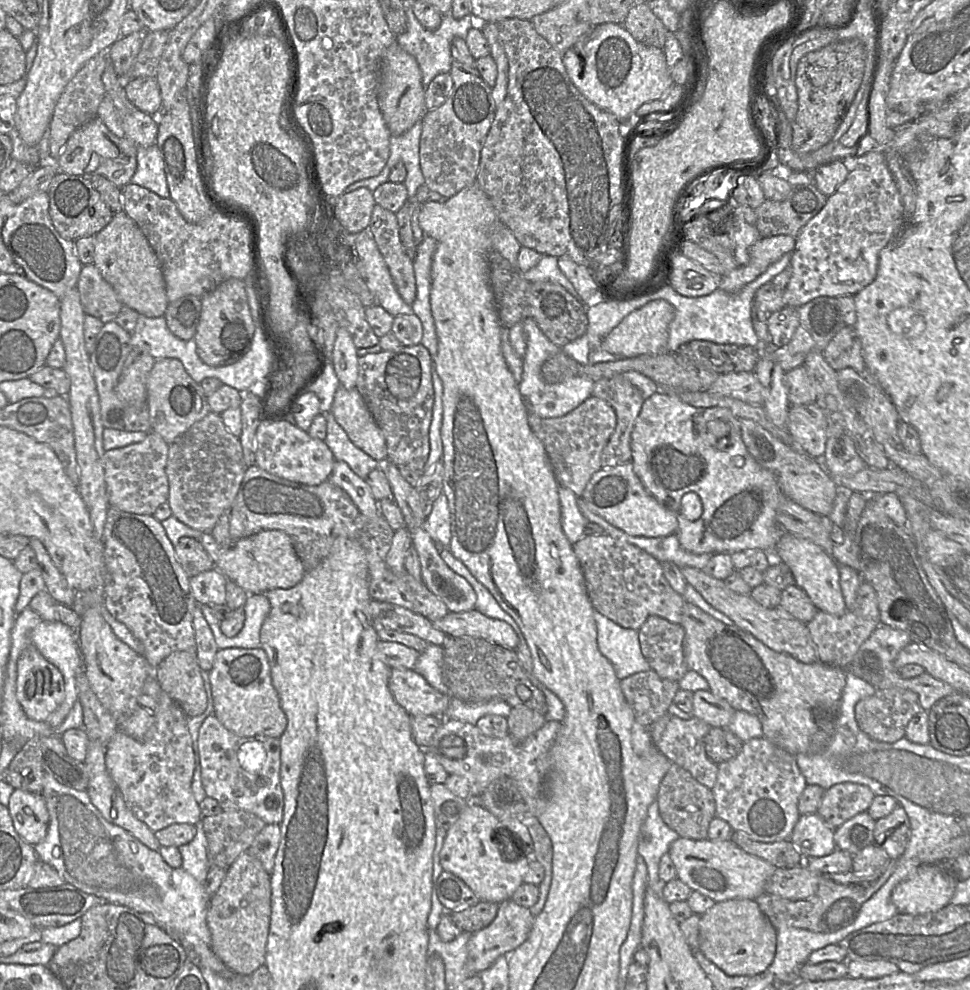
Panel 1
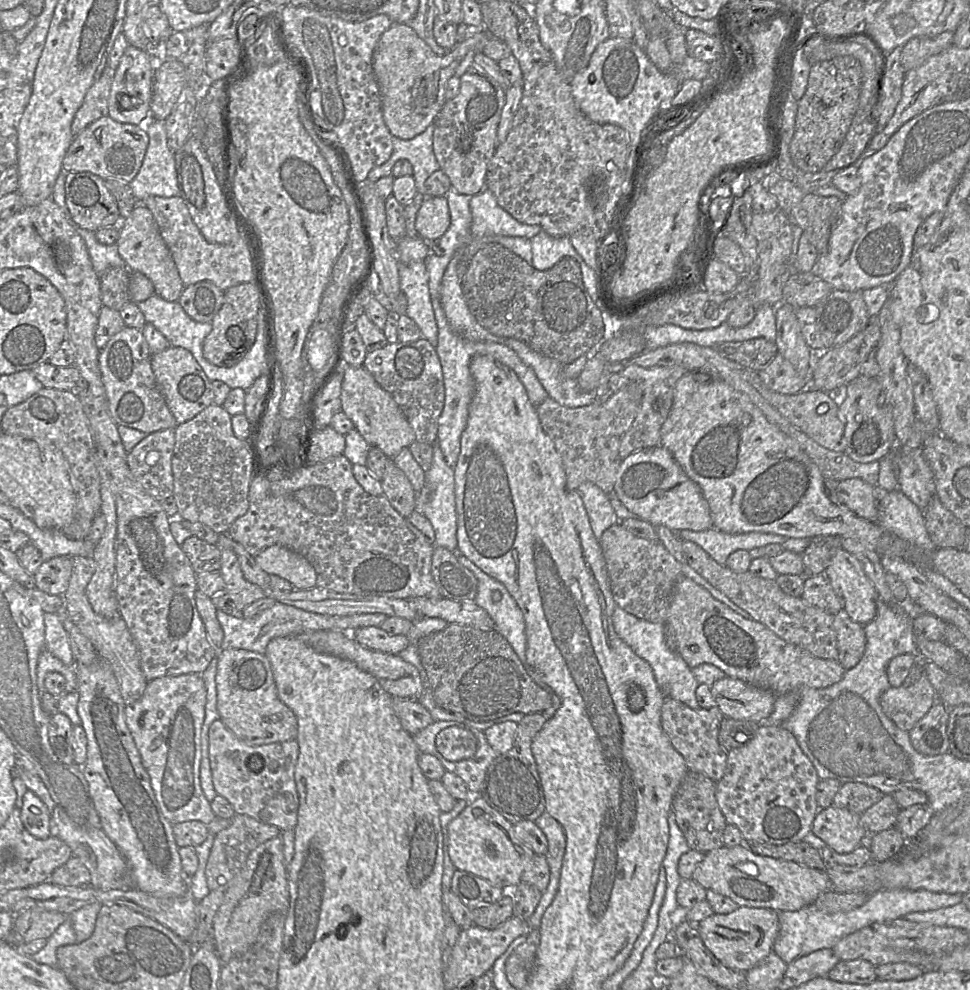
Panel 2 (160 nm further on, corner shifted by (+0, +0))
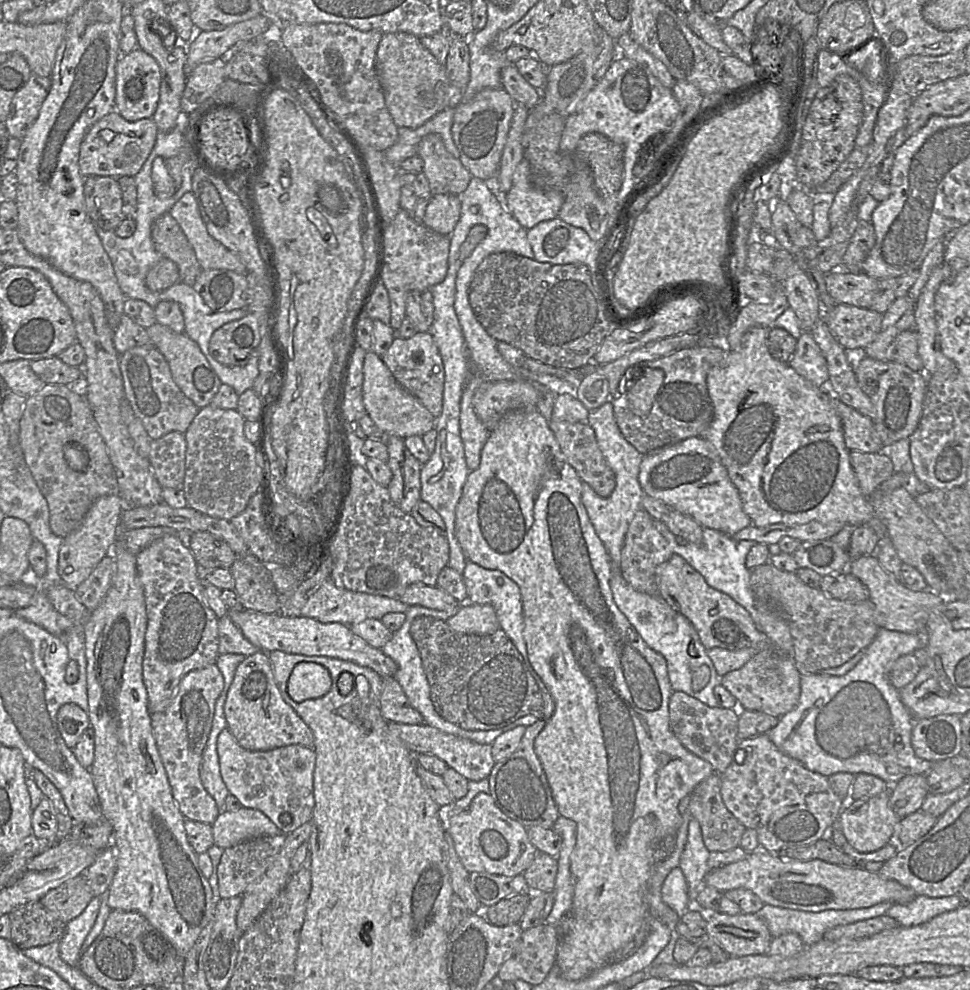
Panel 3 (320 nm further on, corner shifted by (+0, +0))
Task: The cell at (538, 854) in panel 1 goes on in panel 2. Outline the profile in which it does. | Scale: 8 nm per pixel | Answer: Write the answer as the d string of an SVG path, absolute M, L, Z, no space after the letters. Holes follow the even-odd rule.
M548 813L541 814L534 823L544 833L547 839L547 853L545 855L550 868L548 887L542 893L541 900L534 913L529 918L530 928L539 928L546 909L551 905L558 891L560 873L566 847L566 838L562 826Z

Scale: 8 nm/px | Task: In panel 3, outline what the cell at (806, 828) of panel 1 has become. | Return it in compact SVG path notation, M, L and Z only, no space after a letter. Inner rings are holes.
M889 792L844 803L836 824L858 852L870 853L892 842L899 819L890 806Z

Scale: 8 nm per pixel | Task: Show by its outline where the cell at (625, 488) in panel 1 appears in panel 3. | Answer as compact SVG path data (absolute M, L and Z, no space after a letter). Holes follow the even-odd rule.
M691 437L644 455L639 471L644 495L664 502L670 509L690 516L703 528L728 535L751 526L741 498L713 445L702 437Z

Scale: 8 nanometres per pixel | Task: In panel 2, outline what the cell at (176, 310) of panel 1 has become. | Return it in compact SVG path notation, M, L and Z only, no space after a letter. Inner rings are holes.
M209 281L186 286L178 303L186 314L201 323L211 322L224 301L224 291Z

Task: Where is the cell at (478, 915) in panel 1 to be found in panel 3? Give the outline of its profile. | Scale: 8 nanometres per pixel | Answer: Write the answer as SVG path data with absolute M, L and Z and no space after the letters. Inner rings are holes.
M531 893L512 895L500 900L493 906L482 910L483 916L492 925L503 927L519 923L530 902Z

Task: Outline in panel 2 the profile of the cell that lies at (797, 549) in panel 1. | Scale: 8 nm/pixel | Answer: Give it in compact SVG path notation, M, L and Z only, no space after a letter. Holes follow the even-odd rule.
M839 549L825 569L824 575L844 599L842 612L850 620L863 626L875 618L878 594L855 556Z

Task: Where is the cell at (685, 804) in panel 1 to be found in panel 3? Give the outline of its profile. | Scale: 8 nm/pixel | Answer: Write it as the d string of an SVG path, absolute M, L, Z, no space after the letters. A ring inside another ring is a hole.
M709 775L693 789L687 808L699 822L704 844L710 852L739 847L746 829L724 804L719 775Z

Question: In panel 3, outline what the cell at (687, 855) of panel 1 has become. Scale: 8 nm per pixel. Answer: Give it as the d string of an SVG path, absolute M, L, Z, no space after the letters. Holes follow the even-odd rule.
M761 848L748 853L742 860L710 869L704 884L722 893L746 889L756 894L764 904L805 912L867 908L881 902L906 904L917 896L913 889L895 880L882 878L878 873L839 866L819 859L784 859L777 853Z

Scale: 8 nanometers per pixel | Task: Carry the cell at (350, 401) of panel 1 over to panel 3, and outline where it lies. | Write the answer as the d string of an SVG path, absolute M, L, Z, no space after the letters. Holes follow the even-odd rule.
M367 351L364 358L362 399L367 415L383 434L402 439L421 437L435 427L432 414L395 380L381 357L372 351Z

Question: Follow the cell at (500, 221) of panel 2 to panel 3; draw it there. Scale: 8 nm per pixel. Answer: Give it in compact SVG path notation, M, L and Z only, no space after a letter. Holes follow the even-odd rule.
M526 159L518 164L505 199L507 210L527 230L540 222L557 218L564 202L561 191L540 189L533 185L531 166Z

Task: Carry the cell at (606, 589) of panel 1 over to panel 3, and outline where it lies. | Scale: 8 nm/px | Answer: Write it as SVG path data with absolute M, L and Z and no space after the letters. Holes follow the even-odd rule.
M640 509L631 521L621 552L621 572L625 581L636 591L654 595L658 593L657 568L666 562L673 551L655 525L655 520L644 509Z

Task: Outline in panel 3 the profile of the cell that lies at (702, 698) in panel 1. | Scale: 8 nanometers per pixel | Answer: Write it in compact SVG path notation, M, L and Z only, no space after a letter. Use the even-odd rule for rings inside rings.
M772 647L757 651L741 668L722 676L720 685L736 698L740 709L760 711L779 718L796 707L801 691L800 673L793 659Z

